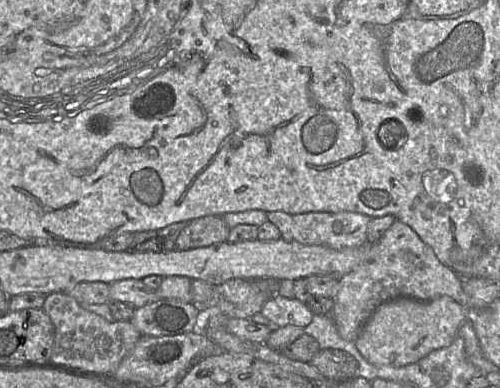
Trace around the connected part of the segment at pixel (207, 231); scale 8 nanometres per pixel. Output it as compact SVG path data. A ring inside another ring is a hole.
M222 215L193 219L178 235L175 249L183 251L224 242L227 240L230 230Z

